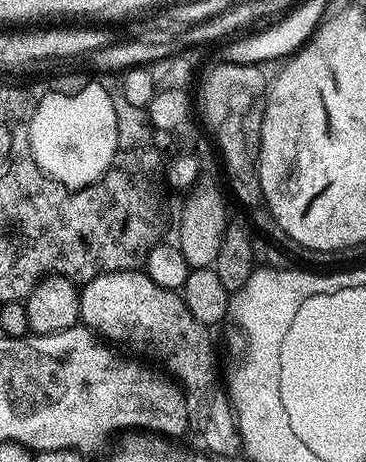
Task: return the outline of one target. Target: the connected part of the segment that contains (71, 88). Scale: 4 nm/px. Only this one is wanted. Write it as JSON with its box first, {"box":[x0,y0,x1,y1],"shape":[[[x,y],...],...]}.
{"box":[33,74,119,188],"shape":[[[65,74],[53,84],[53,88],[49,84],[39,84],[33,88],[33,94],[39,97],[39,114],[35,118],[35,124],[33,124],[33,136],[37,136],[37,160],[39,164],[45,168],[45,170],[51,170],[55,172],[55,178],[59,178],[61,182],[65,182],[67,186],[71,188],[77,188],[77,186],[83,186],[85,182],[93,180],[93,160],[99,160],[99,168],[103,170],[105,164],[109,162],[109,156],[113,150],[119,150],[119,136],[115,134],[117,132],[117,126],[119,126],[119,114],[117,114],[117,108],[115,108],[115,100],[109,98],[109,94],[105,92],[105,78],[100,76],[90,76],[88,74]]]}

